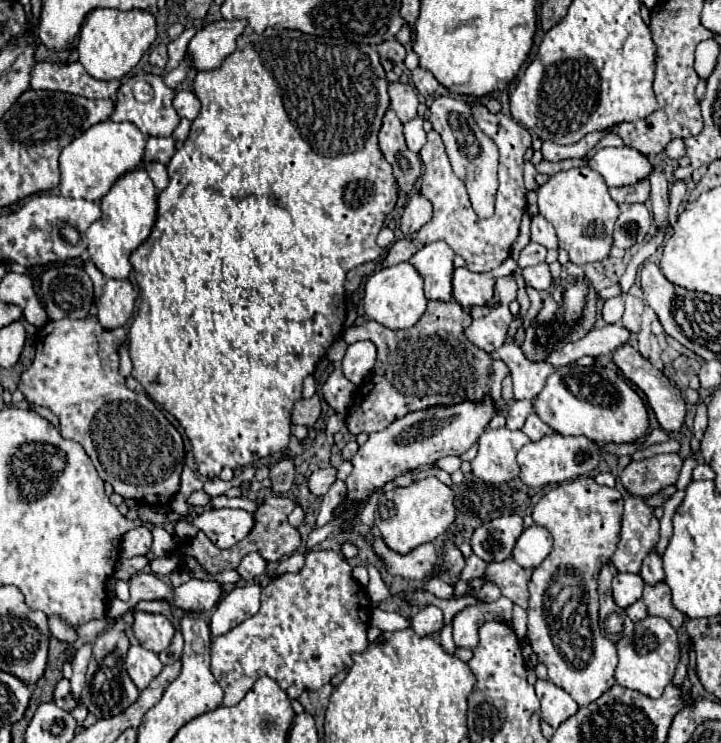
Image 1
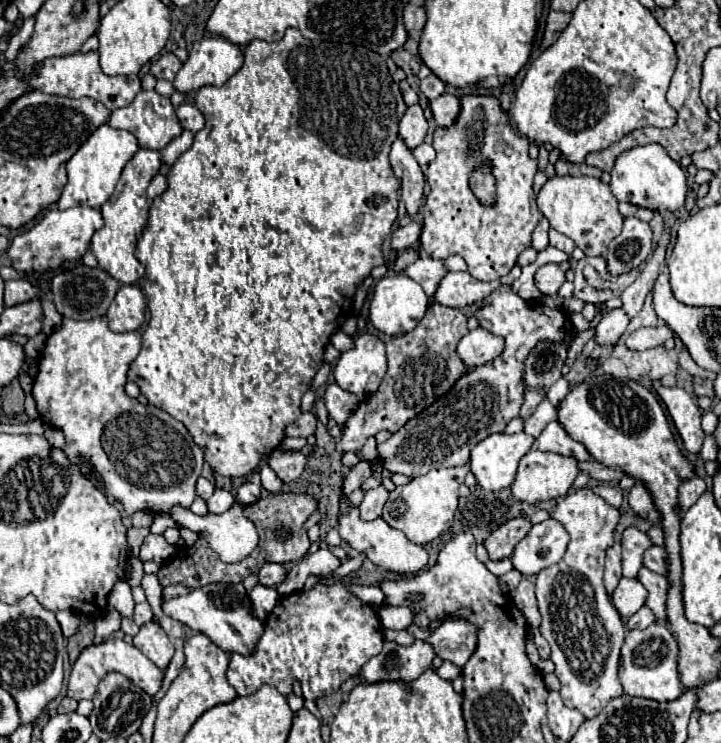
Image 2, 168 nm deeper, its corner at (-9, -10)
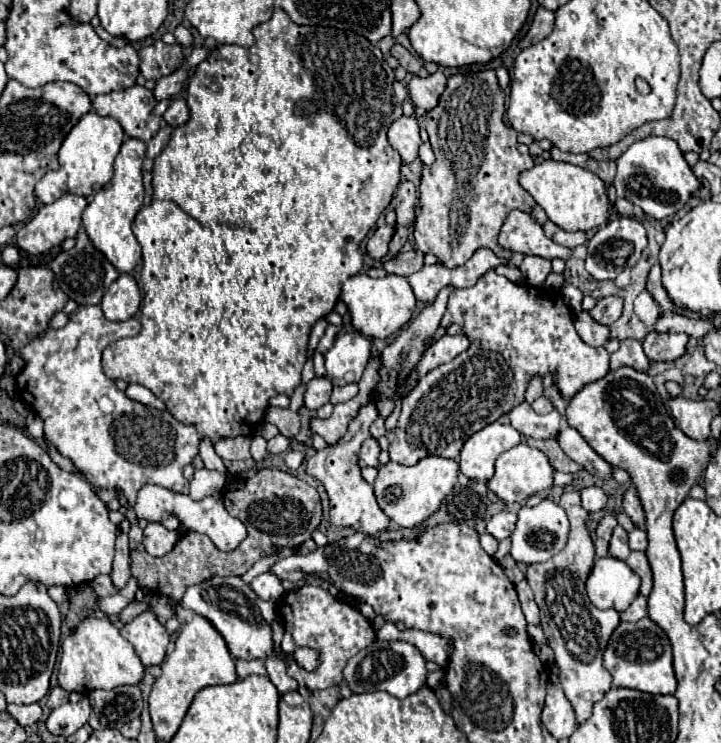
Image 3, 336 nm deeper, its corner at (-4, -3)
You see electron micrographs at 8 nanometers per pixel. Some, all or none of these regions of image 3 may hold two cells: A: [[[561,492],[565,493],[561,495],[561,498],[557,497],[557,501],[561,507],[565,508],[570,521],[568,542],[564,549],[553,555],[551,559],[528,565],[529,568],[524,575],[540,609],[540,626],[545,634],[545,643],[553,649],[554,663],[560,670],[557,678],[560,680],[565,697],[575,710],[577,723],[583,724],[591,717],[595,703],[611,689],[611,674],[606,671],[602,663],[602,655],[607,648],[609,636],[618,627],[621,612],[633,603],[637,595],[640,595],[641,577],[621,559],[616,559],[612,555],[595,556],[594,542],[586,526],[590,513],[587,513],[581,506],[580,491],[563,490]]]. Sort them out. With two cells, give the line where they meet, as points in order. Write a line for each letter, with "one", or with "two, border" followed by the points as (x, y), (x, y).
A: two, border (596, 557), (584, 582), (585, 594), (594, 606), (613, 609), (620, 613)

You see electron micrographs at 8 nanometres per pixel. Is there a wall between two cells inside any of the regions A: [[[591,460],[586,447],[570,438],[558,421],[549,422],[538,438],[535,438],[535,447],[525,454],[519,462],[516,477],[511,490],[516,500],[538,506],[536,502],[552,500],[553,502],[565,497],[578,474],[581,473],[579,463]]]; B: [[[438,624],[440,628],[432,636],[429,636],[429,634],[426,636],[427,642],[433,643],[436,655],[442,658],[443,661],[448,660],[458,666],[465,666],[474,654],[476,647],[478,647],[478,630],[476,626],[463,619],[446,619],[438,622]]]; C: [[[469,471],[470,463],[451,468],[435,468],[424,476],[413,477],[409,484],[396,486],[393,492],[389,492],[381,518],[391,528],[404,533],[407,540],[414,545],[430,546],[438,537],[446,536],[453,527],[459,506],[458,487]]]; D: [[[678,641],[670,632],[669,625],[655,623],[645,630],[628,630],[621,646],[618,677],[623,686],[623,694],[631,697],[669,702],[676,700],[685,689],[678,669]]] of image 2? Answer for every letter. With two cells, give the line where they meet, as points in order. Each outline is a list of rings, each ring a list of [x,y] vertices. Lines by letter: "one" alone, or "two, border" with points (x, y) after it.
A: two, border (534, 447), (561, 455), (571, 455), (579, 462)
B: one
C: one
D: one

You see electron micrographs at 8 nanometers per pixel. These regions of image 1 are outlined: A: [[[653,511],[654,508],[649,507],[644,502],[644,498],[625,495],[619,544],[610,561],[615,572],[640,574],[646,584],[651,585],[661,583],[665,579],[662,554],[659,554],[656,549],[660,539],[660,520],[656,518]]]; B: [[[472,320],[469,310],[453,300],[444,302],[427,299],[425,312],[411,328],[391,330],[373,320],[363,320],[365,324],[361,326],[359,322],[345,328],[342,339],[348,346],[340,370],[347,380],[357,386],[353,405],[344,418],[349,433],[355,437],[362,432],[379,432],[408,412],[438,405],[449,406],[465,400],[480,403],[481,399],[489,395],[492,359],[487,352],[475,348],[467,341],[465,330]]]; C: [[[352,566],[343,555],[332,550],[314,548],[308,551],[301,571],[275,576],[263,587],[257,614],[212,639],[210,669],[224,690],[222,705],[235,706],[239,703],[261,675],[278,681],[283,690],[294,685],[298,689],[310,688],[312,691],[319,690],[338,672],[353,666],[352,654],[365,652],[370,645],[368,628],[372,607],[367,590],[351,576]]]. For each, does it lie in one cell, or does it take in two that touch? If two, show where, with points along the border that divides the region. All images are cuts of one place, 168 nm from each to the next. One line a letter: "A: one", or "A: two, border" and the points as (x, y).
A: two, border (655, 547), (642, 559), (638, 573)
B: two, border (348, 344), (356, 340), (368, 339), (374, 345), (376, 351), (371, 373), (357, 386)
C: one

